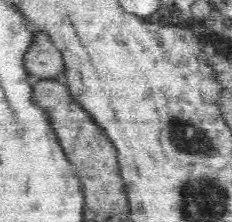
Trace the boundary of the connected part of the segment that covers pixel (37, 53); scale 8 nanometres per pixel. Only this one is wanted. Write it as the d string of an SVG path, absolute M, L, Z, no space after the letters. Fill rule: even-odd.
M37 32L33 34L32 46L24 57L25 68L29 76L37 78L53 78L65 72L64 61L59 50L55 48L48 34Z

